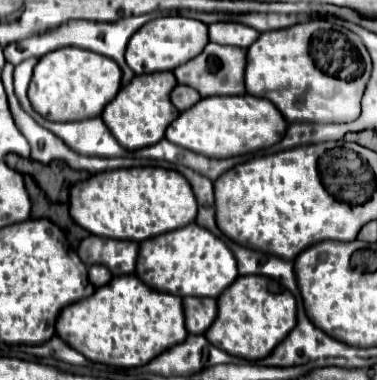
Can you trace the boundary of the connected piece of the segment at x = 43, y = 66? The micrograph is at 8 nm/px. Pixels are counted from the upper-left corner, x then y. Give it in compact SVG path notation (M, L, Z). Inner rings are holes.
M64 47L44 55L36 67L28 87L28 99L42 117L50 121L78 121L100 115L120 89L120 67L94 51Z

